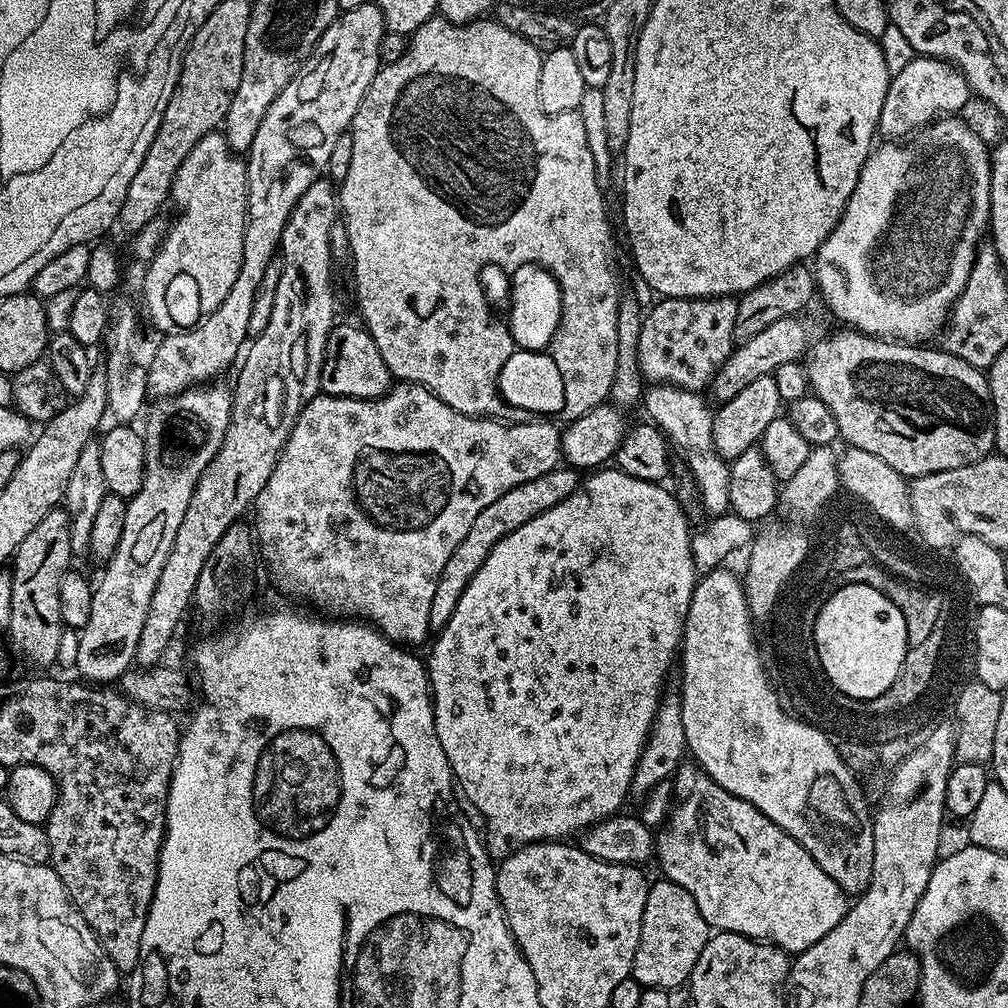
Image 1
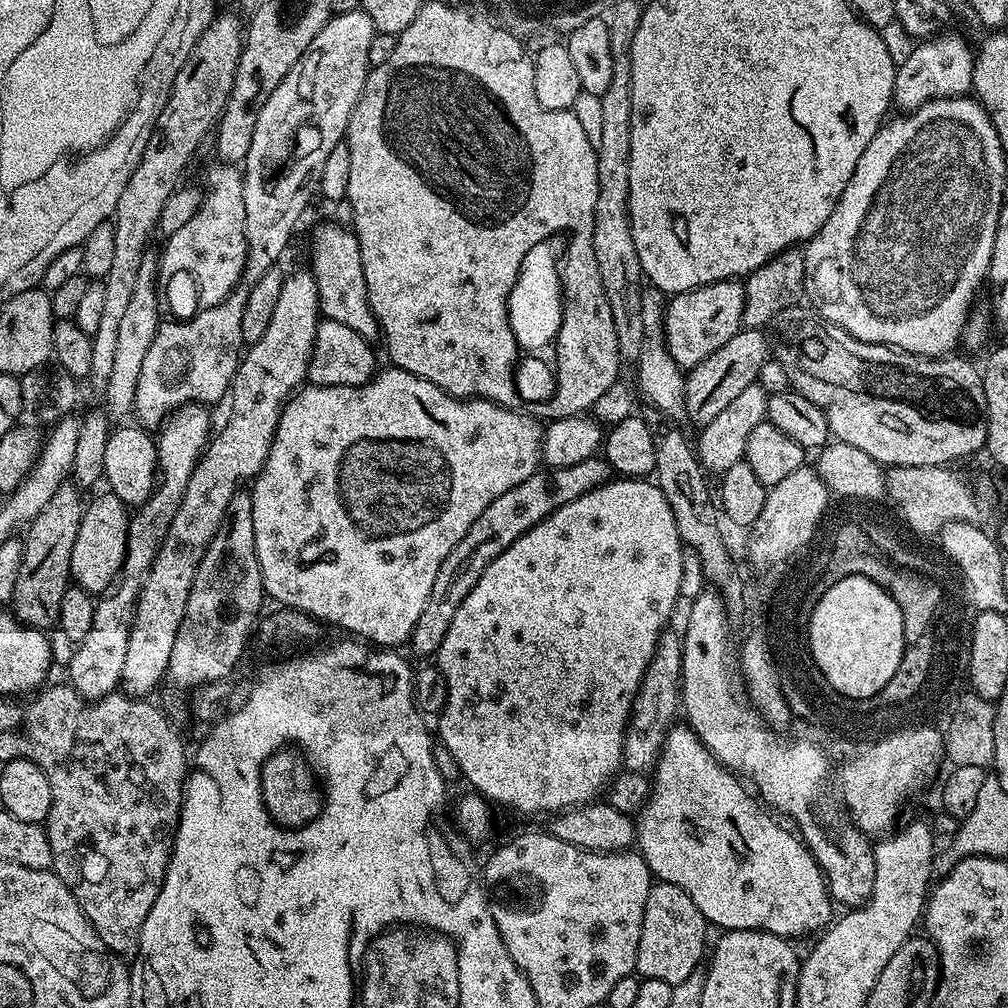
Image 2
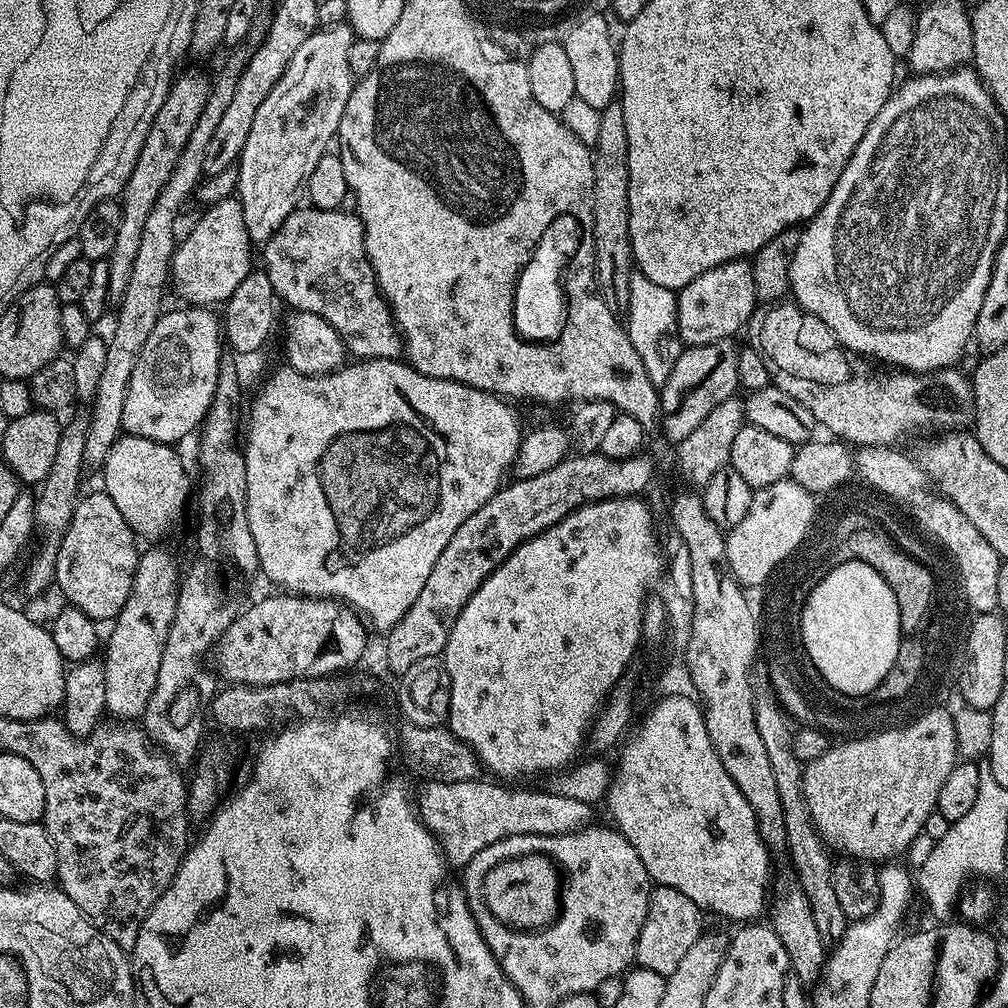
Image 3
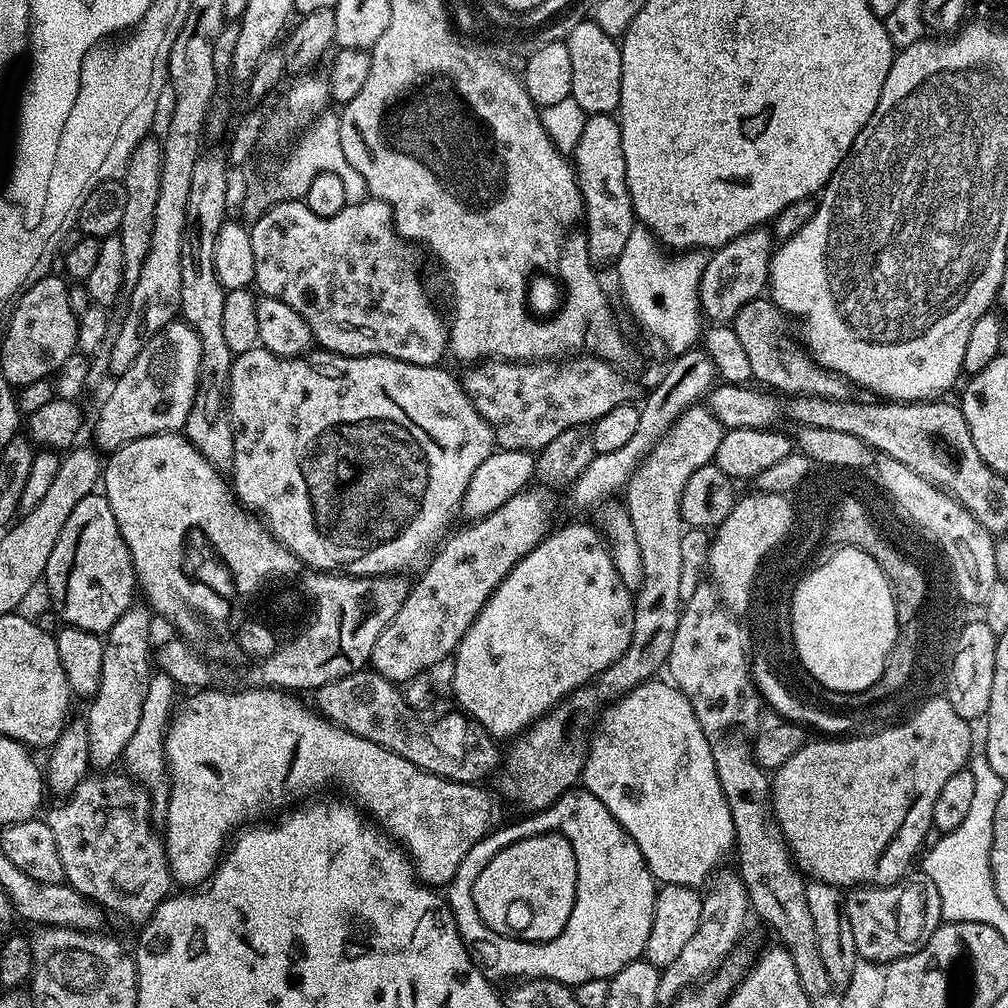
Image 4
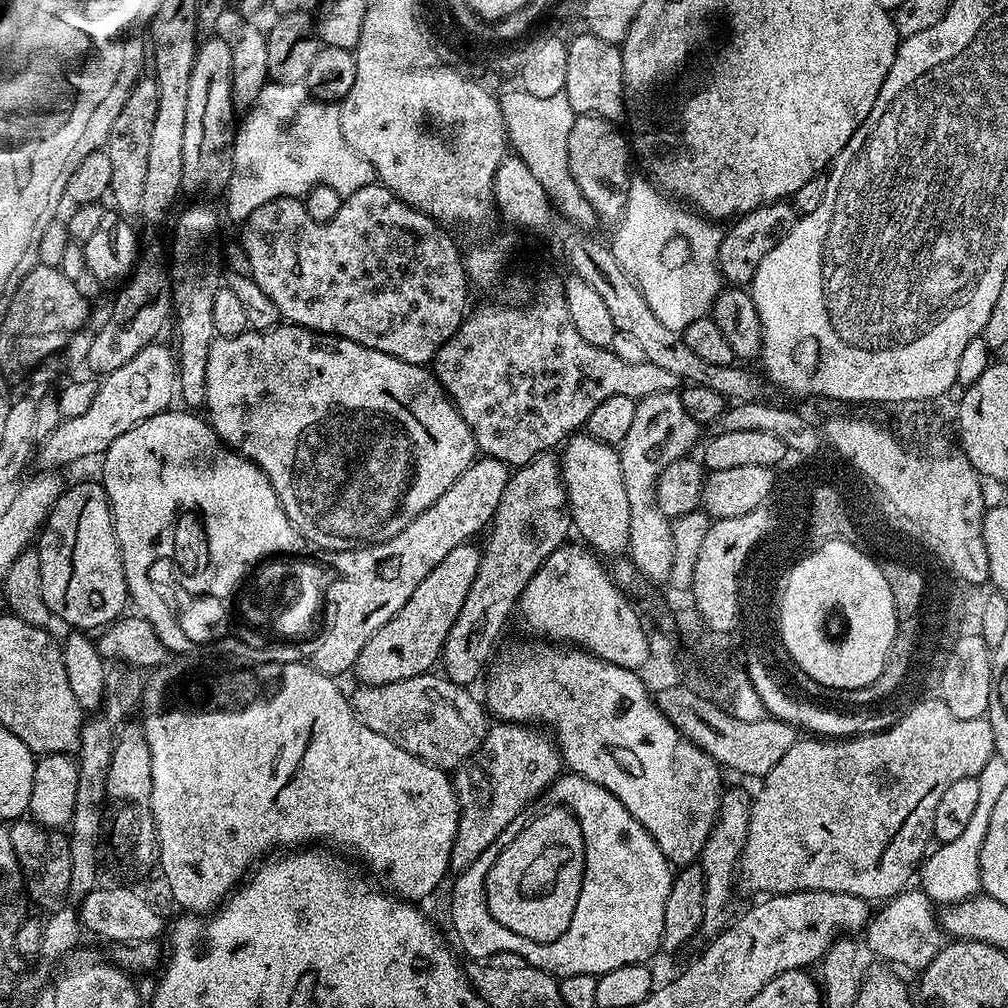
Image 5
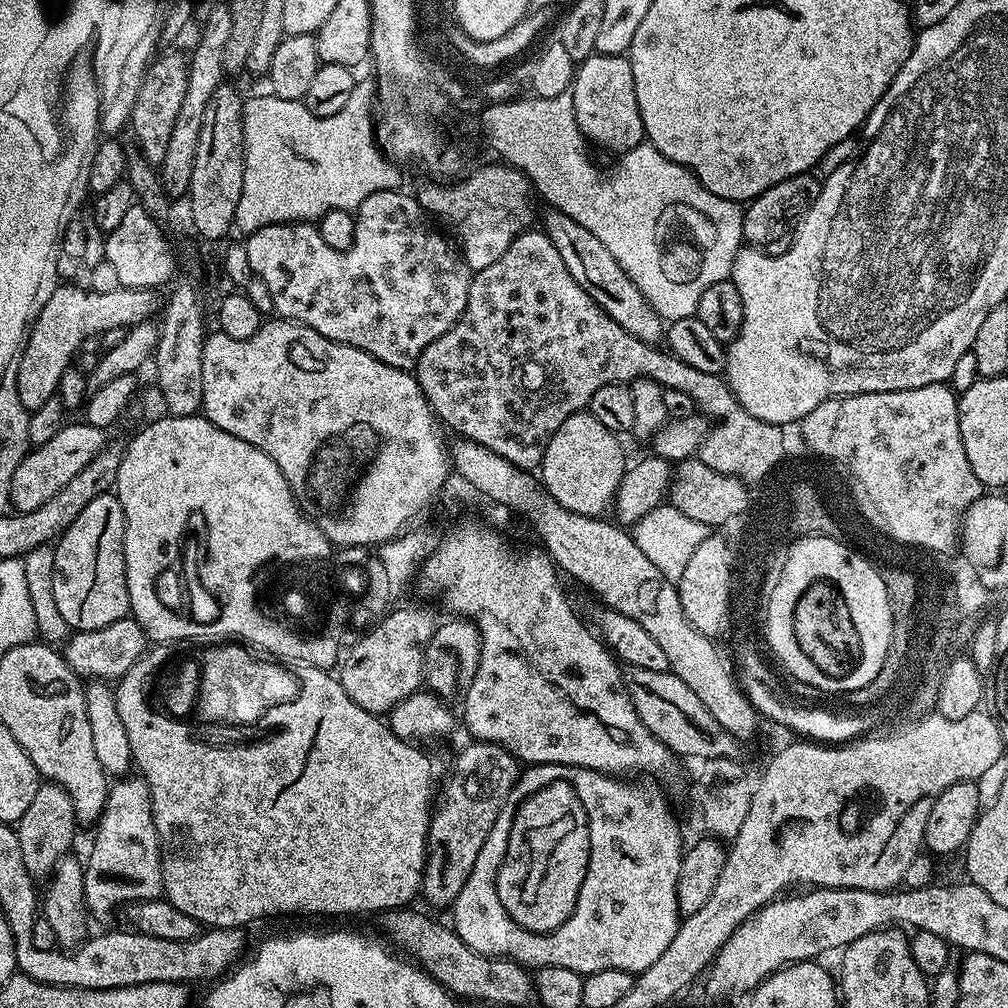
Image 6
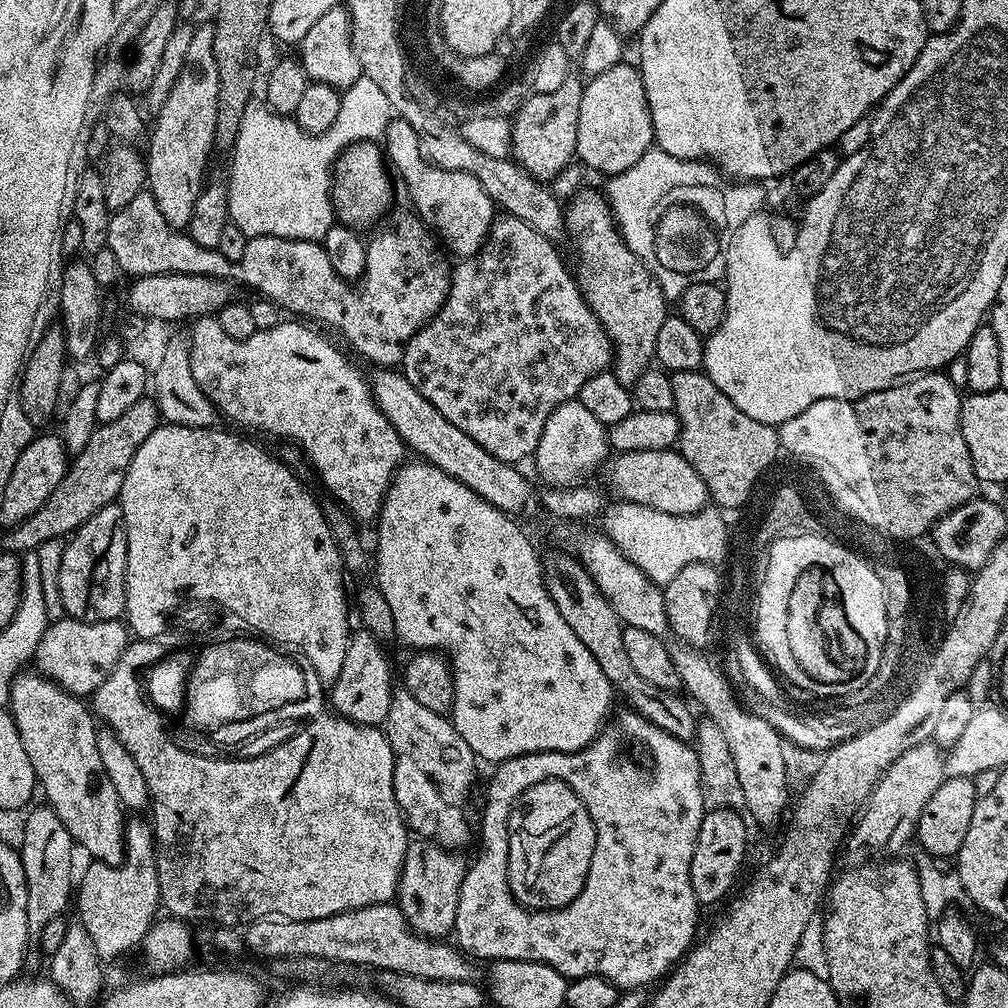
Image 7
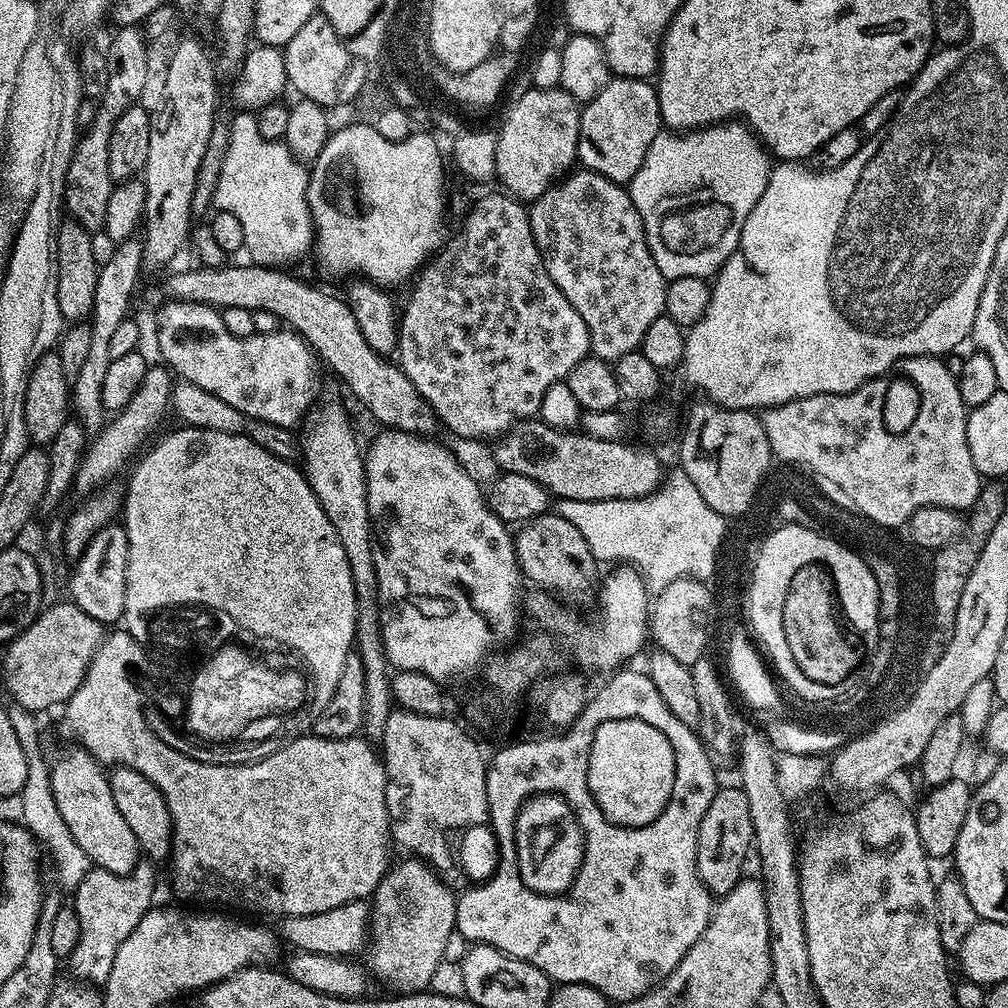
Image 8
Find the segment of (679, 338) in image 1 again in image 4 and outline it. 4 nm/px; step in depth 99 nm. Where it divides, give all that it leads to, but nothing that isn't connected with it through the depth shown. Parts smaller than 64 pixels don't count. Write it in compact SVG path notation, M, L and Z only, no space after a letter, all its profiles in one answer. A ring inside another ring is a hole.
M767 227L751 228L746 234L726 242L715 249L704 261L704 273L700 279L700 310L709 321L728 324L746 306L746 302L757 299L768 287L768 265L772 262L774 237Z

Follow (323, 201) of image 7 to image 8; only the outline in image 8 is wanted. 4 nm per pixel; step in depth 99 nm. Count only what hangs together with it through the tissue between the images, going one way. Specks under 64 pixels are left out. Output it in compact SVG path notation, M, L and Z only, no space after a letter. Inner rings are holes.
M246 110L237 111L236 116L229 121L230 132L230 146L227 147L226 156L223 159L222 170L219 171L218 186L215 187L213 207L217 211L230 212L234 218L241 223L245 253L248 252L249 261L253 264L260 264L264 267L279 267L286 266L288 262L294 262L300 259L307 251L311 251L315 243L315 232L313 230L313 218L310 214L309 200L308 200L308 186L309 186L309 171L307 167L301 162L293 158L289 150L283 144L283 141L266 139L264 135L257 130L257 120L253 113Z

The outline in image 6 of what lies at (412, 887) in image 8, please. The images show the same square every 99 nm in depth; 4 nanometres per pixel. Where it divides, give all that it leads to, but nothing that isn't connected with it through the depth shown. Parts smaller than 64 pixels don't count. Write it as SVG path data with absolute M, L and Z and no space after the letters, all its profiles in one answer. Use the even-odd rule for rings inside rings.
M485 740L468 742L464 749L456 756L452 764L452 773L448 776L448 785L444 788L444 801L431 813L428 826L427 839L427 864L424 867L422 896L425 896L432 904L447 909L458 898L458 890L466 886L466 878L470 878L470 870L474 867L474 861L482 850L482 842L490 835L490 829L494 826L494 818L502 810L502 806L508 800L508 795L522 771L521 761L511 756L506 749L497 744L491 744Z

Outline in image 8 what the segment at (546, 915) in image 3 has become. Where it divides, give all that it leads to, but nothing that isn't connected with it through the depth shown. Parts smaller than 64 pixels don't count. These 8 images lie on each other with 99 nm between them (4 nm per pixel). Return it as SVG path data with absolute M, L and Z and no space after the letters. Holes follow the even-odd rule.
M540 793L525 800L516 816L516 861L528 889L548 895L568 891L584 860L584 838L568 801L555 793Z

